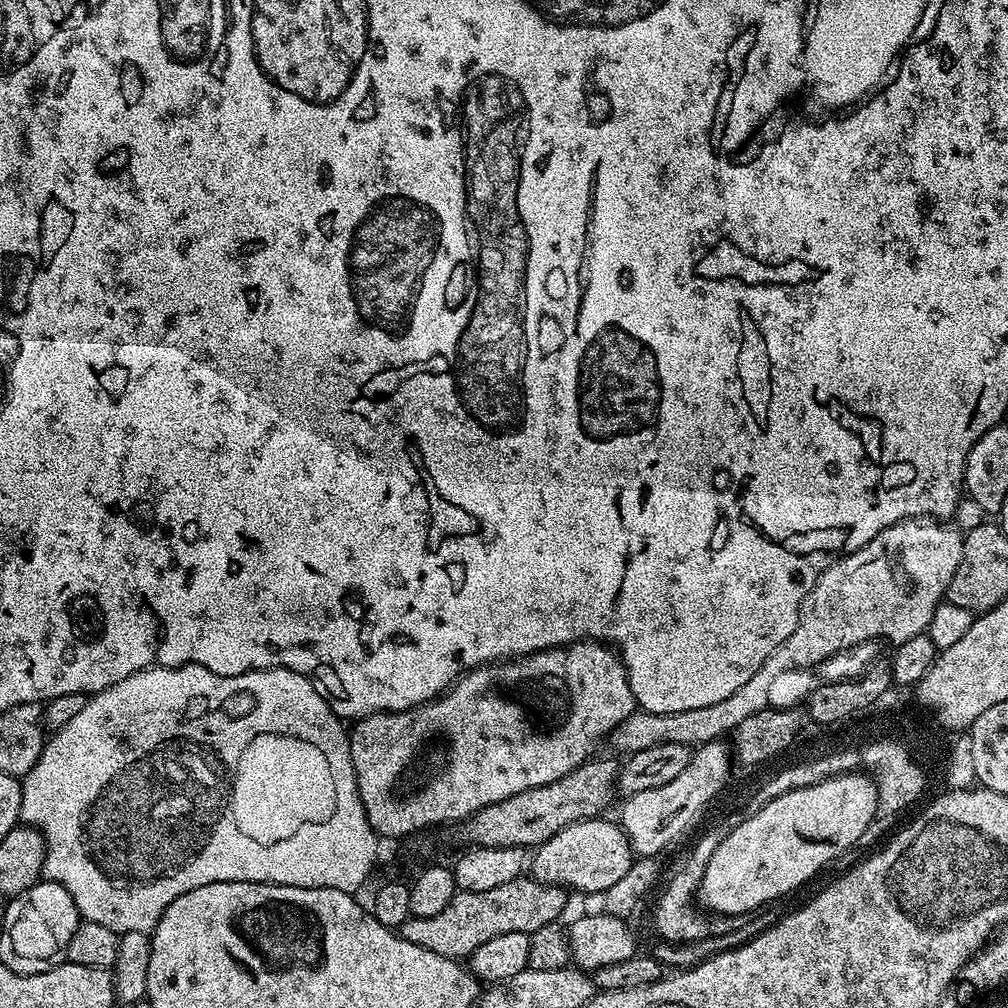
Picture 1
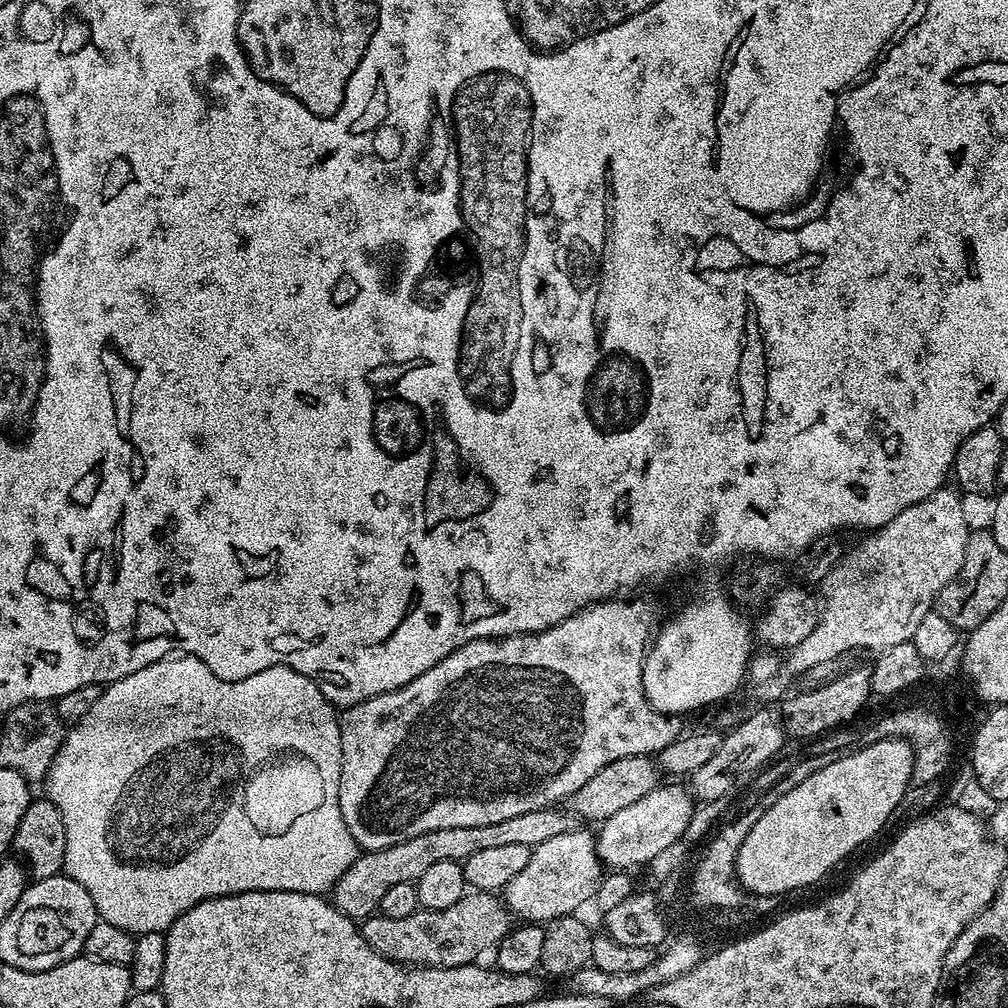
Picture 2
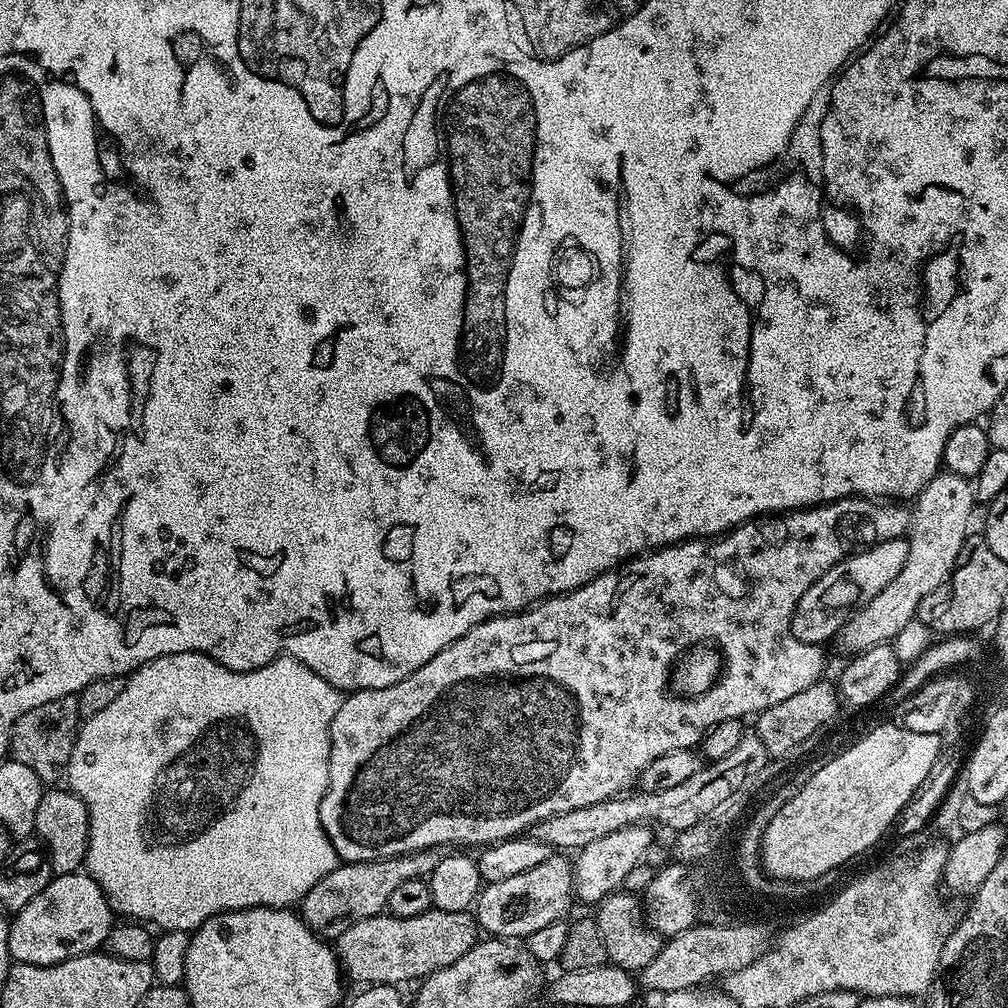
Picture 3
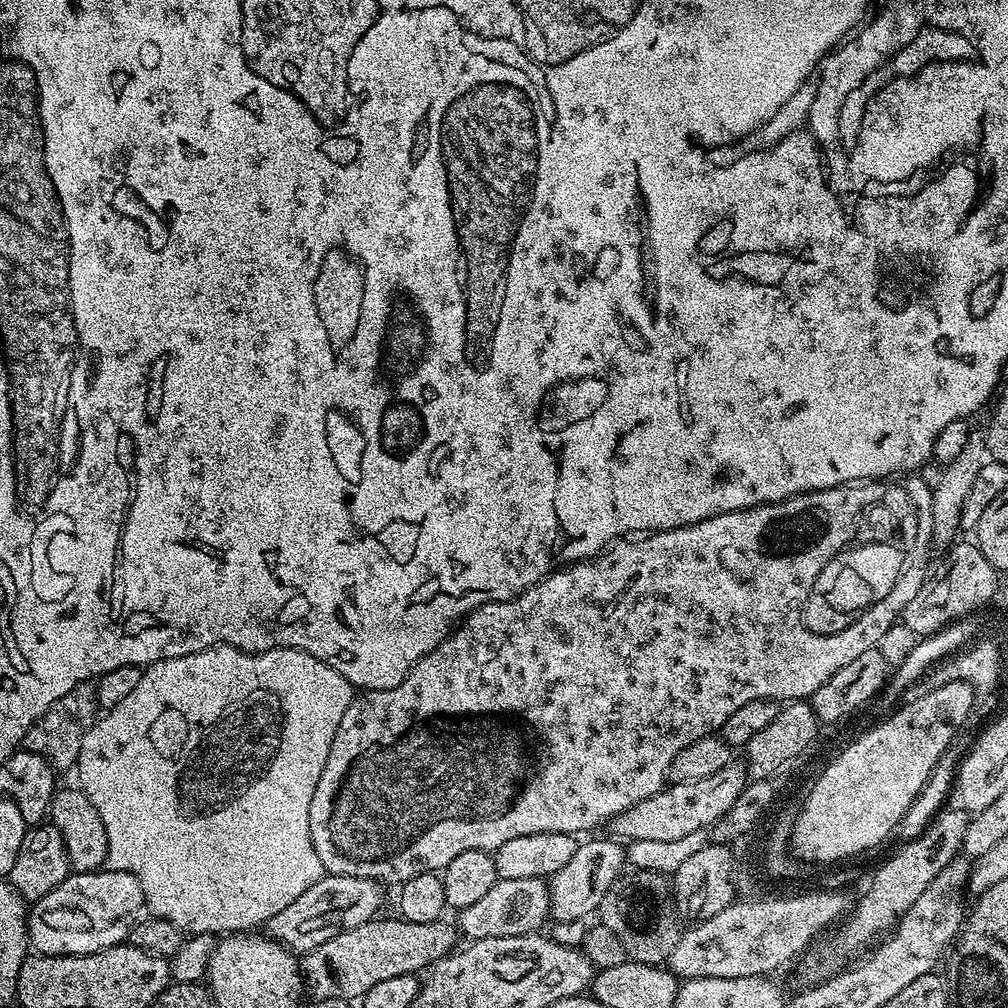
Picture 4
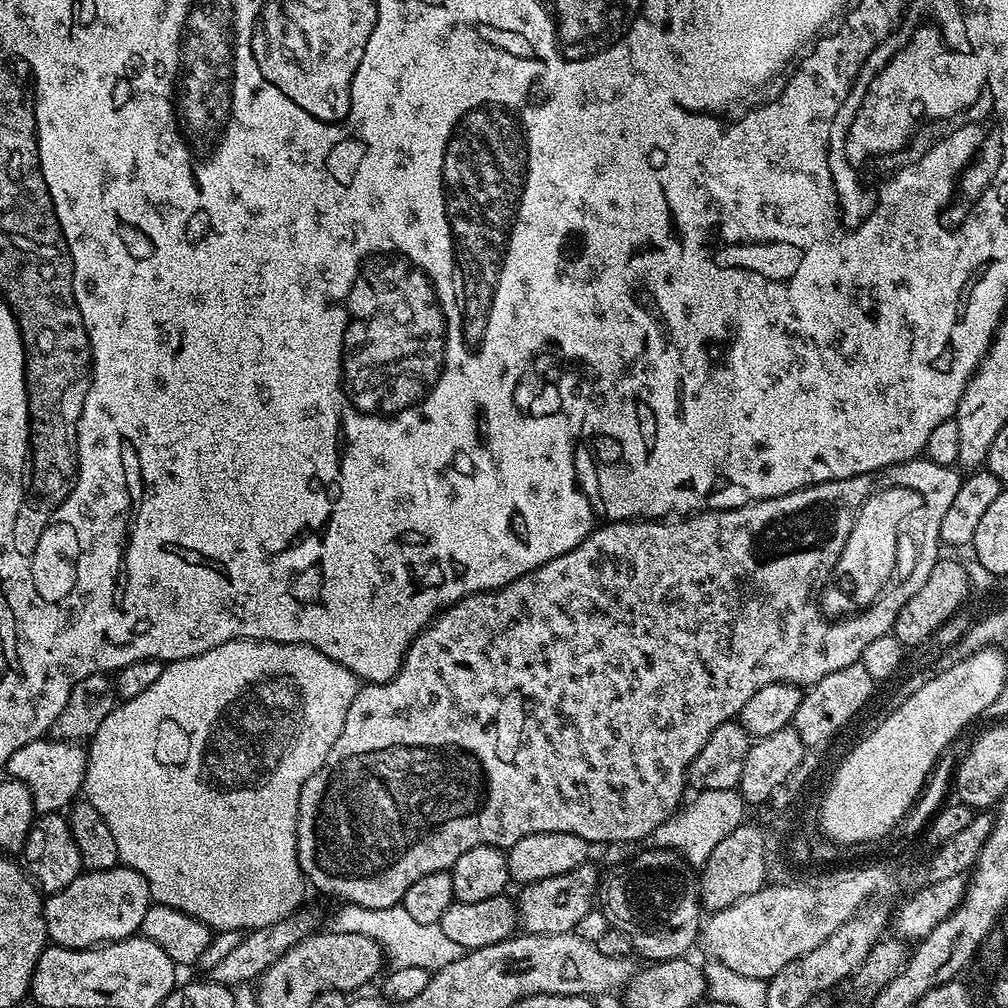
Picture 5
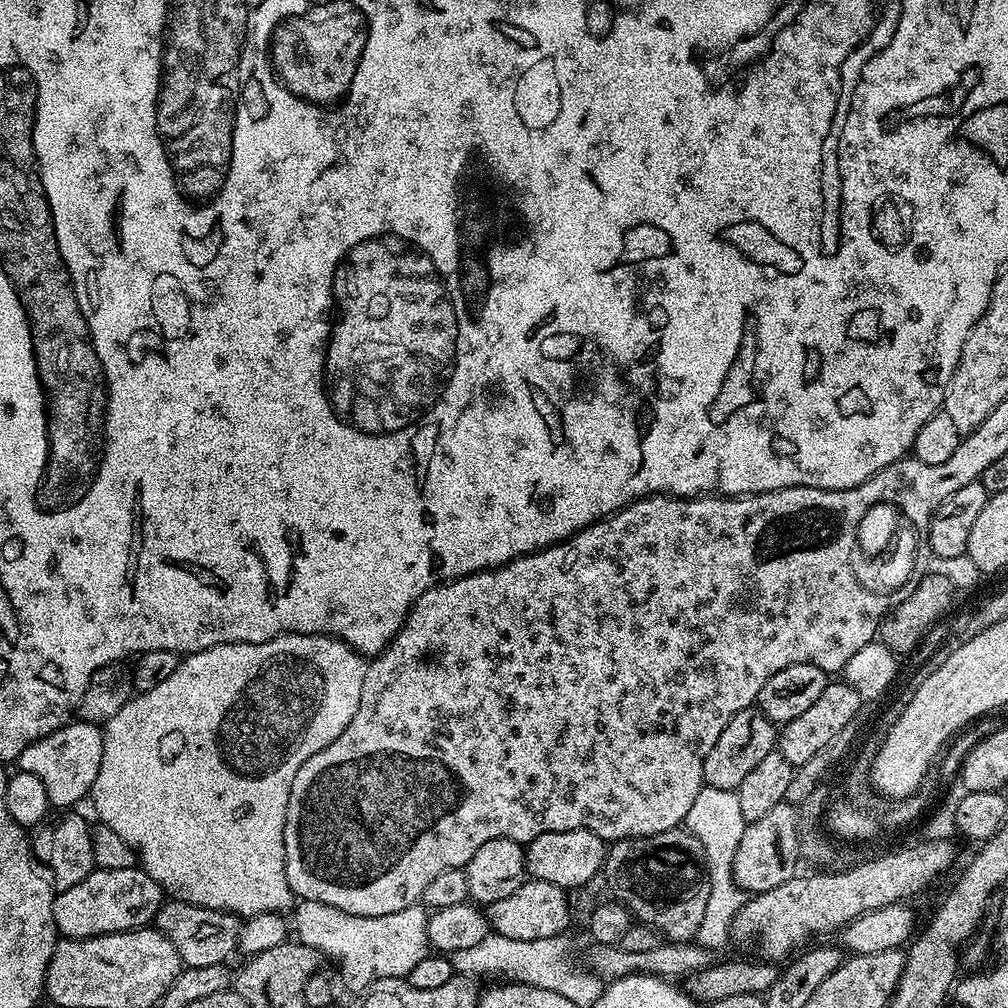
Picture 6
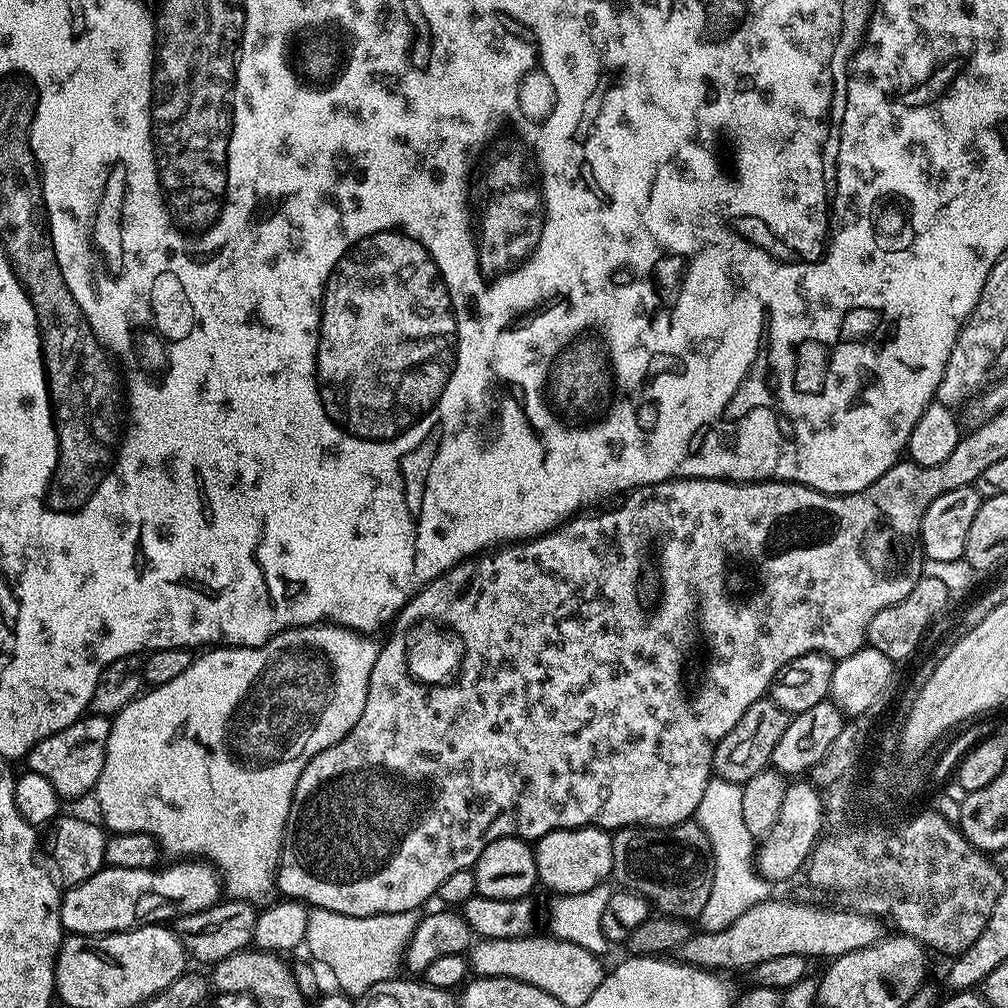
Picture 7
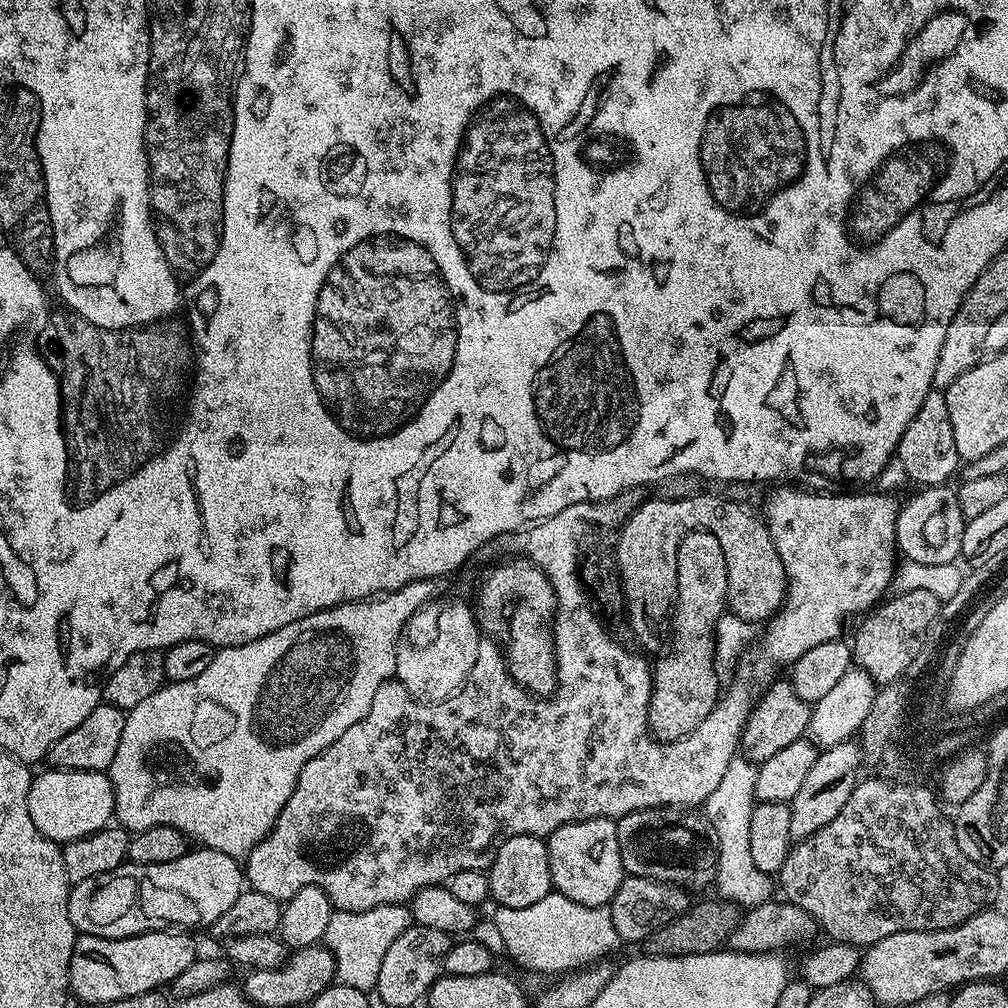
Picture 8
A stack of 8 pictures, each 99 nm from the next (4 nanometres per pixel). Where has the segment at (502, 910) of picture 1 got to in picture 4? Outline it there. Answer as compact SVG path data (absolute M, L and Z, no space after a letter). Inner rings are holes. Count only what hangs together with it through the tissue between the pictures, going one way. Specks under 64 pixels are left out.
M399 918L367 920L362 926L354 926L322 942L322 946L318 946L303 957L302 971L307 995L312 995L313 1001L338 997L351 1002L359 1001L360 997L366 994L366 990L370 990L370 986L375 986L377 982L383 982L386 978L398 978L400 972L415 973L416 968L427 969L437 960L443 960L455 949L456 936L458 937L455 927L451 927L446 920L434 923L406 922Z

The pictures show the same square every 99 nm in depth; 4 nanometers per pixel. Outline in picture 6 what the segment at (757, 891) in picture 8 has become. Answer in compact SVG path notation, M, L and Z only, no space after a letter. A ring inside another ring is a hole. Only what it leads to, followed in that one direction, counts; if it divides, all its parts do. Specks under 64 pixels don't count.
M707 786L701 788L698 798L694 798L694 806L690 806L690 814L686 814L683 827L702 842L704 863L708 866L710 878L710 902L706 906L706 914L702 914L702 926L698 926L695 943L717 950L733 939L732 922L746 899L744 889L736 885L732 877L734 854L746 827L737 793Z

